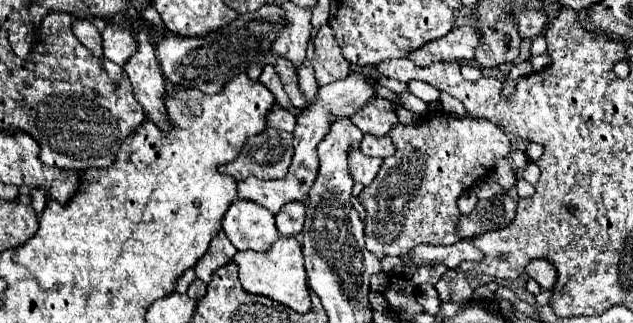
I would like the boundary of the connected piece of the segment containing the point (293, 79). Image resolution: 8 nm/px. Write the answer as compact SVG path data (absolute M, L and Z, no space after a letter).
M276 58L276 64L274 64L280 80L282 80L282 86L284 86L284 92L288 94L290 102L294 108L304 108L306 106L306 100L304 96L300 94L298 90L298 76L296 76L296 70L292 66L292 62L284 60L284 58Z

